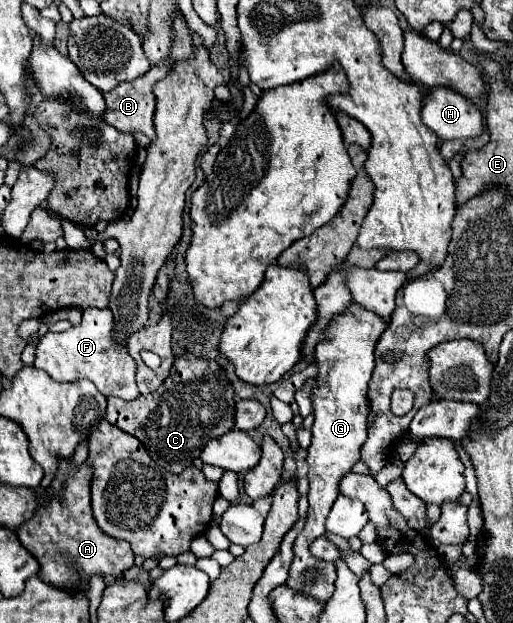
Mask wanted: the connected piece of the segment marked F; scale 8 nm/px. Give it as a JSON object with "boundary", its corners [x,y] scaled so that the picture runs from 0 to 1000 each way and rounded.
{"boundary":[[[168,494],[160,517],[121,536],[94,533],[70,559],[66,587],[94,597],[113,613],[144,613],[172,607],[203,636],[261,642],[273,629],[261,610],[265,581],[246,559],[230,555],[218,543],[218,501],[211,494]]]}

